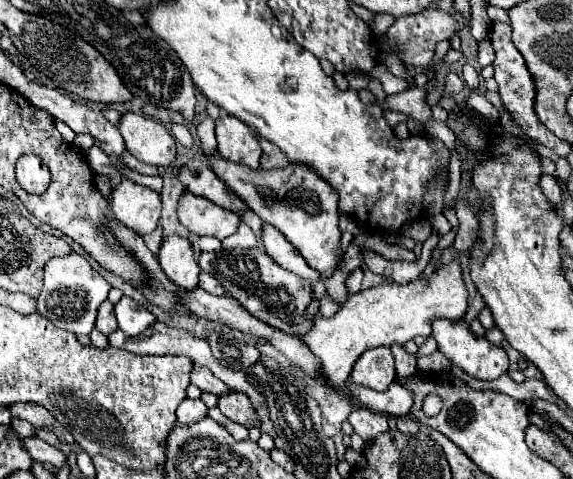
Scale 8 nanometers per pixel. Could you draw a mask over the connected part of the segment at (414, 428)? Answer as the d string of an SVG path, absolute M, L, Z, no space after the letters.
M402 415L395 419L397 429L403 433L417 433L419 430L418 425L408 416Z

